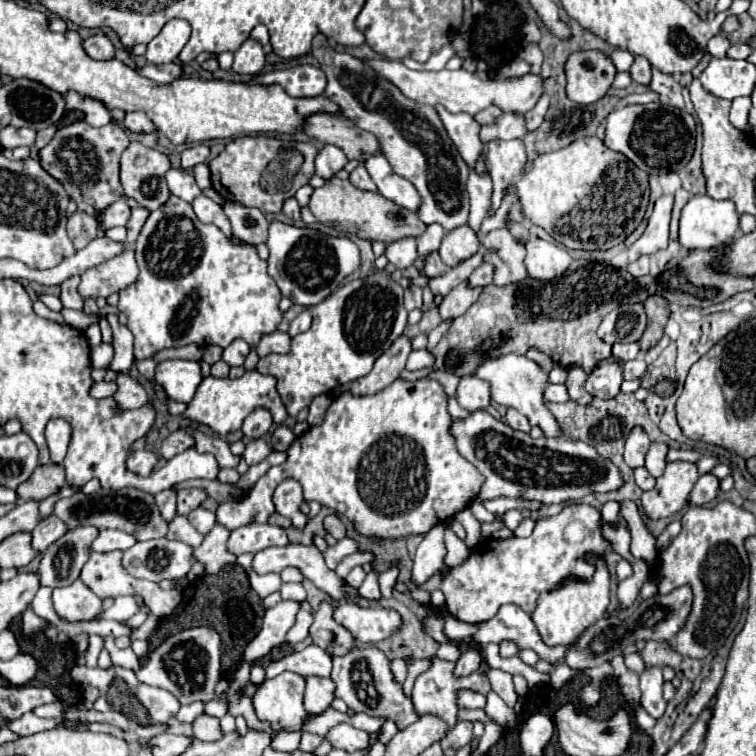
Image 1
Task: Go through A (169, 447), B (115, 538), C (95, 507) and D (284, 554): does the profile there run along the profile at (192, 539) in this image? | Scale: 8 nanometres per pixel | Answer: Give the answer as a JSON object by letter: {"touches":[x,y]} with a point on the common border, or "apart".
{"A":"apart","B":"apart","C":{"touches":[167,529]},"D":"apart"}

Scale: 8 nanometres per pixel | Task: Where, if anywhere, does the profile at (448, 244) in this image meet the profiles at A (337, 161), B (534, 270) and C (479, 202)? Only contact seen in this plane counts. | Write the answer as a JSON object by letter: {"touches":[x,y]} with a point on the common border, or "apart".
{"A":"apart","B":"apart","C":{"touches":[473,229]}}

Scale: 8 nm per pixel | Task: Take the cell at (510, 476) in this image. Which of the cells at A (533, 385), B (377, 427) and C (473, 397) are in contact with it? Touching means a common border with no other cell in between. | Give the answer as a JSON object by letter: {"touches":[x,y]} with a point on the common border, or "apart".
{"A":{"touches":[552,437]},"B":{"touches":[467,458]},"C":{"touches":[477,409]}}

